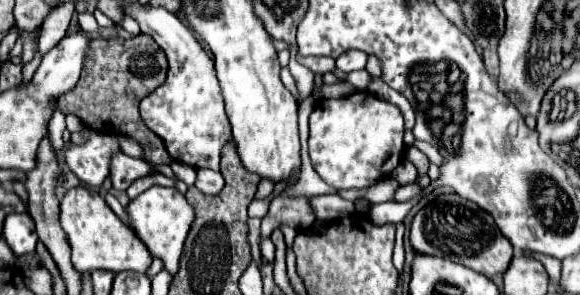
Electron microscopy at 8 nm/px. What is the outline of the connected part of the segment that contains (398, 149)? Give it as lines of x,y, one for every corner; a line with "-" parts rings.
353,92
337,100
319,100
309,116
309,156
315,172
333,188
369,188
391,176
405,156
403,116
397,106
373,96
371,92

